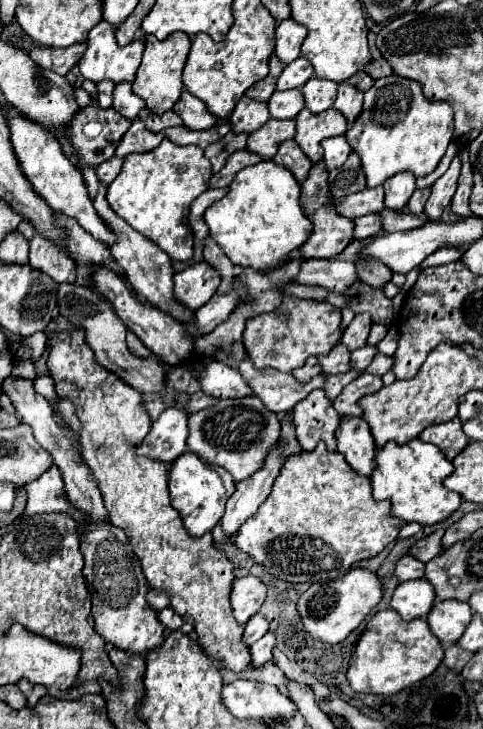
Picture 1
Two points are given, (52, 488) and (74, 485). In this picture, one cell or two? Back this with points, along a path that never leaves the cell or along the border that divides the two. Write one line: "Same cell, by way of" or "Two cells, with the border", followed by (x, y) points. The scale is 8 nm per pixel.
Two cells, with the border (54, 466), (57, 466), (58, 471), (61, 471), (64, 491), (68, 496), (69, 502), (77, 510), (80, 510), (85, 515), (85, 518)

